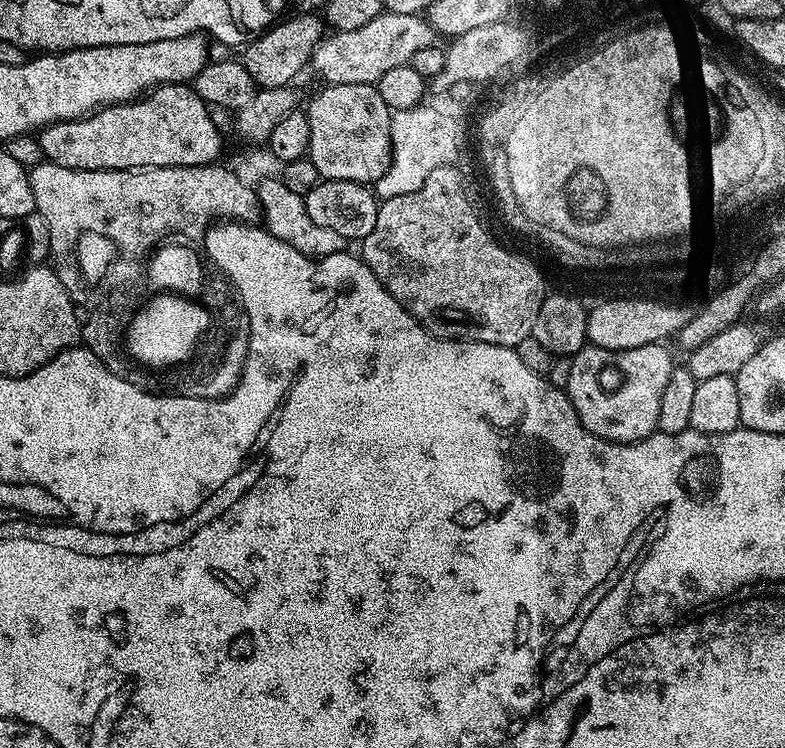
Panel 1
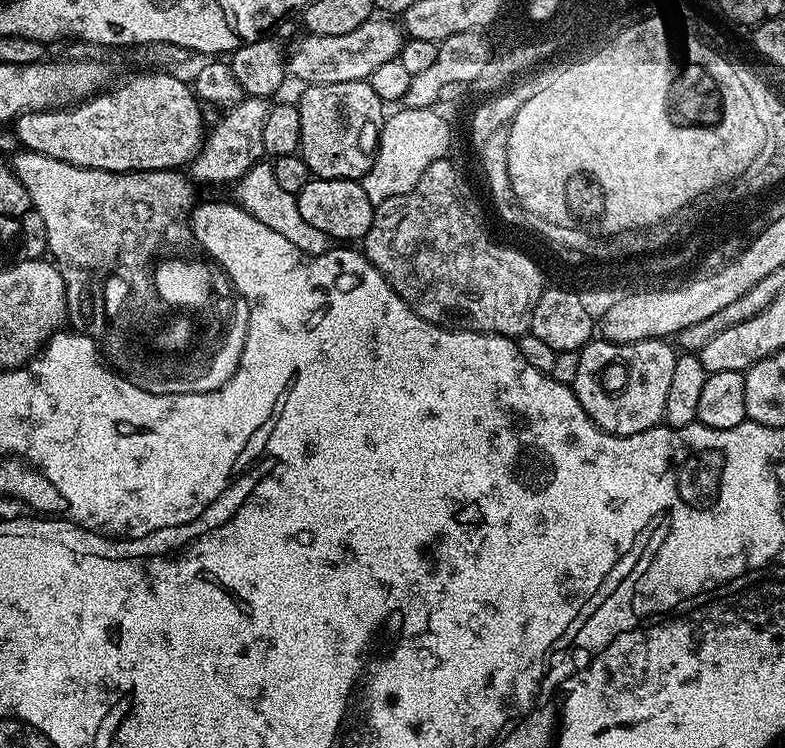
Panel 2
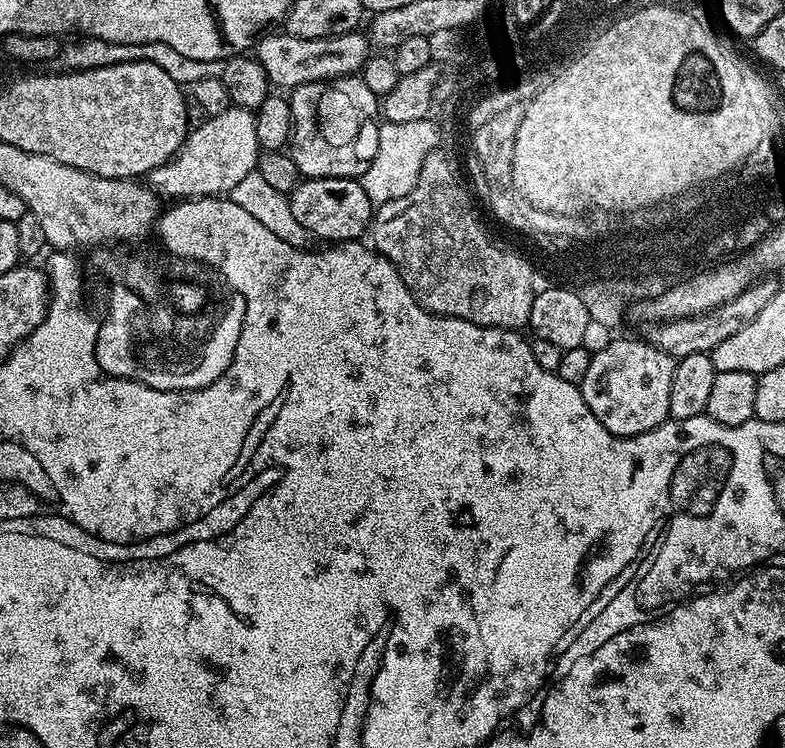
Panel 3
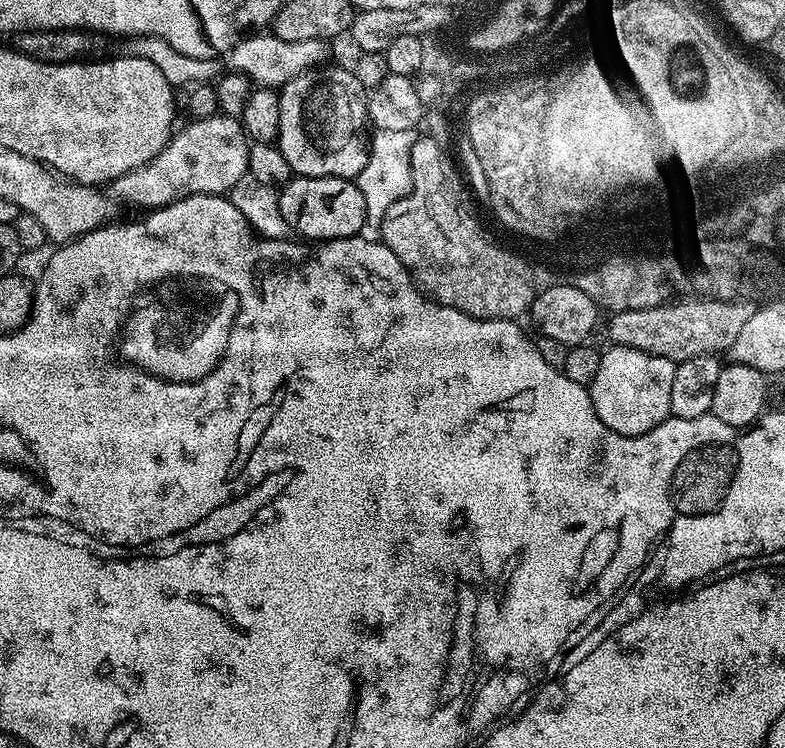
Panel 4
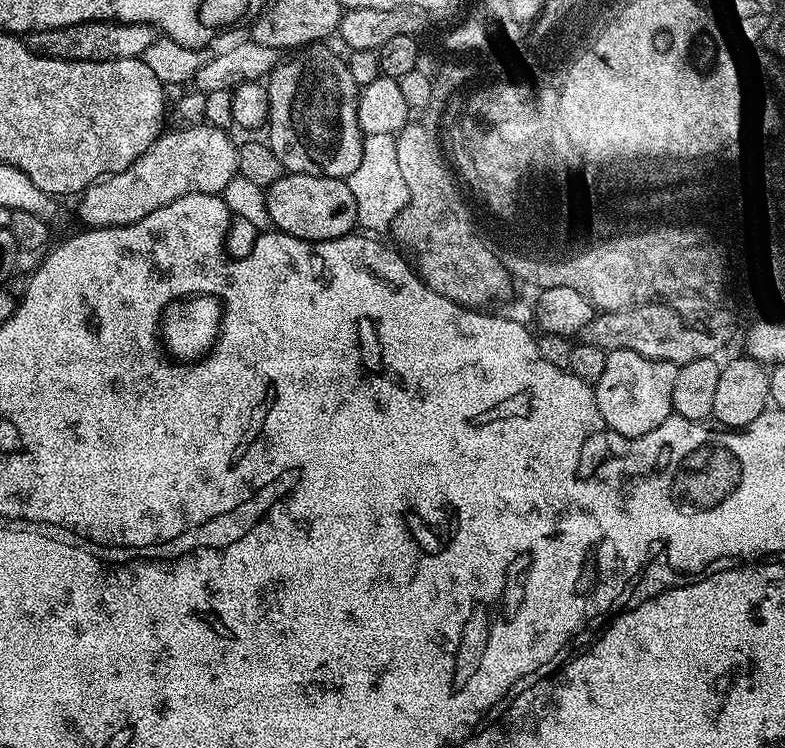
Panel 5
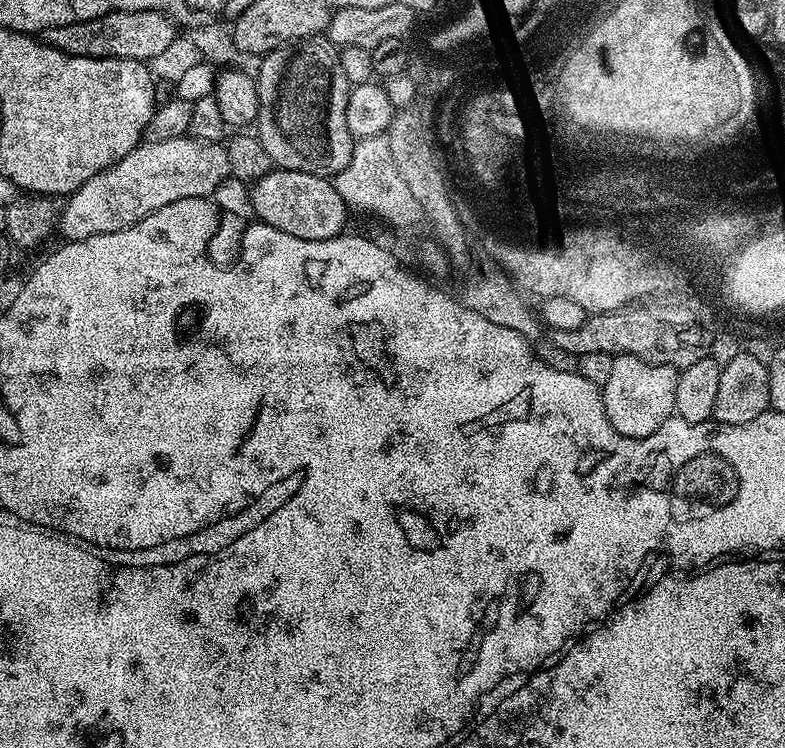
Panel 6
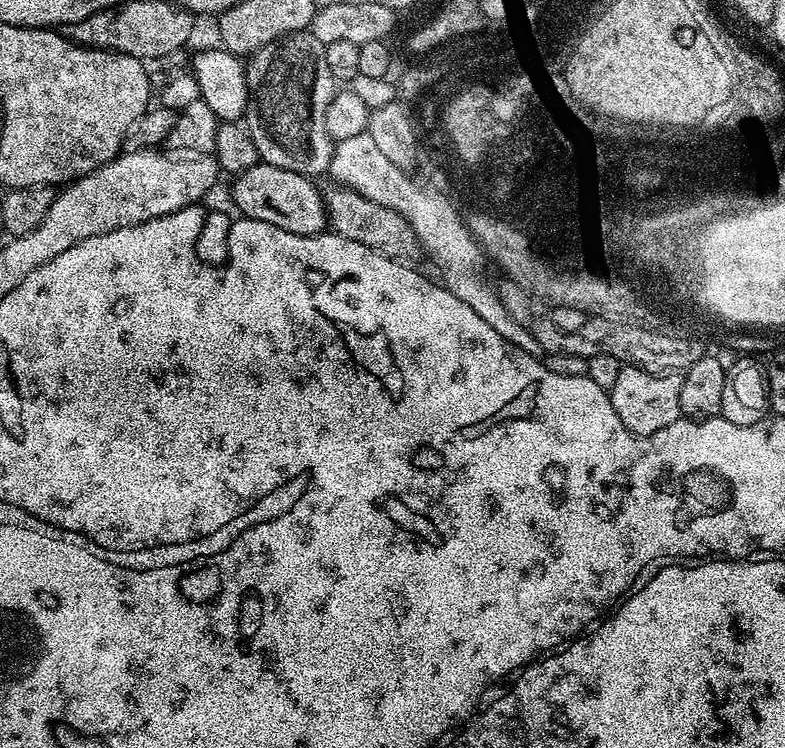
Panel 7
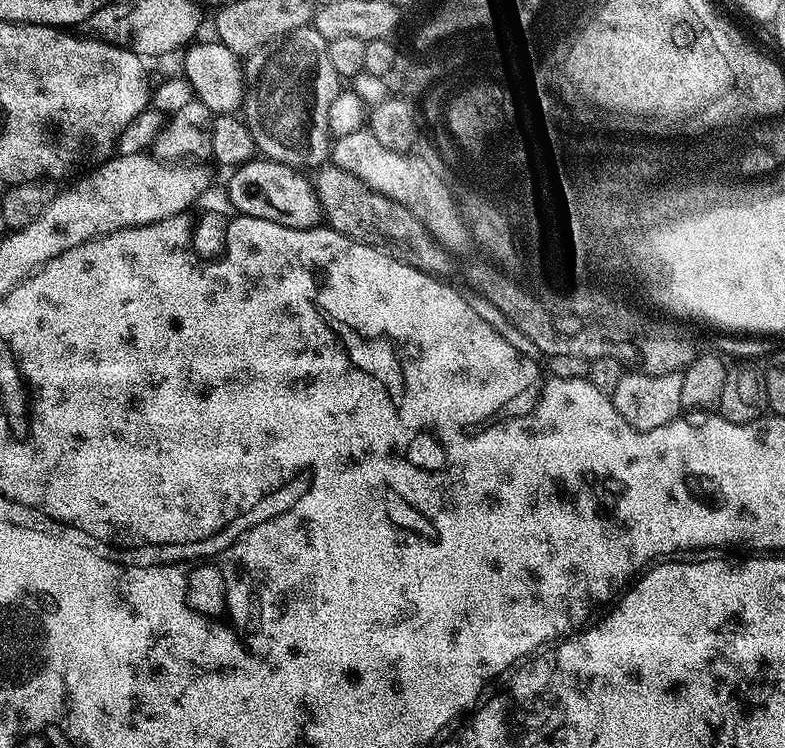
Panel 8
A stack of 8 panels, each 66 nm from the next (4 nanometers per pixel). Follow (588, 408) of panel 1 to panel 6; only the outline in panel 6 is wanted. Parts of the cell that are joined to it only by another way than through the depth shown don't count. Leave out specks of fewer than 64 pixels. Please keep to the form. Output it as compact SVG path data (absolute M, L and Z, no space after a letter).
M617 355L613 362L610 378L602 387L606 418L618 434L635 440L646 438L658 430L675 411L675 395L678 389L680 372L668 365L651 365L642 358Z

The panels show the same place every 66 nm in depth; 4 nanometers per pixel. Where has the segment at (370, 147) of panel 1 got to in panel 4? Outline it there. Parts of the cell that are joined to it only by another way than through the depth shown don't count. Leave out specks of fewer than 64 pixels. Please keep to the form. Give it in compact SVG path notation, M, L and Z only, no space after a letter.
M319 66L301 72L279 89L278 132L275 145L296 176L342 176L355 178L368 161L370 125L366 90L347 67Z

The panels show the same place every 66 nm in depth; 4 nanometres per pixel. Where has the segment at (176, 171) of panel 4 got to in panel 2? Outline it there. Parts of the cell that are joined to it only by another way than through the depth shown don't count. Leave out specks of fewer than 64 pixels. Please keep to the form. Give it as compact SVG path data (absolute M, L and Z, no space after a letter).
M245 98L239 104L227 109L205 135L200 153L190 165L191 179L204 184L228 184L240 179L261 159L262 126L270 104L264 98Z

